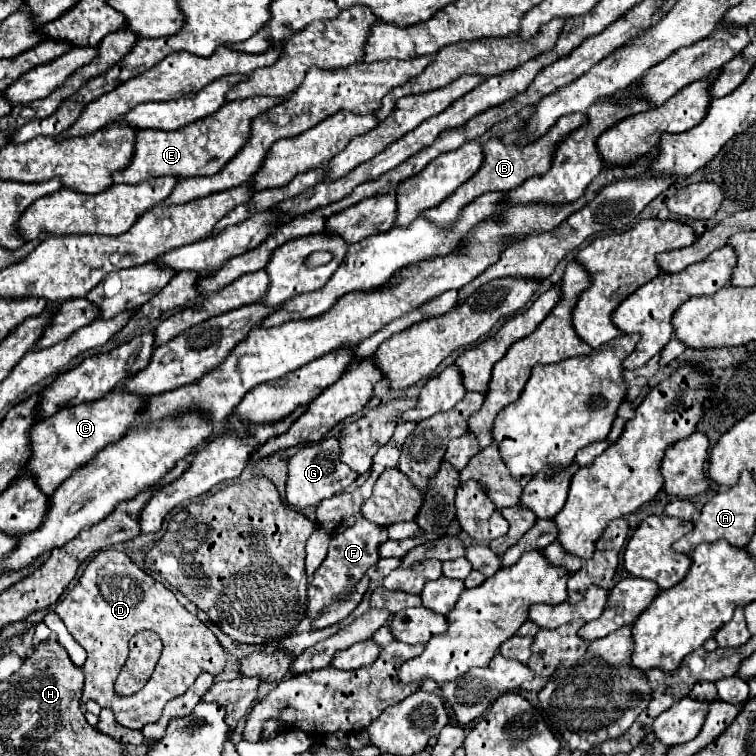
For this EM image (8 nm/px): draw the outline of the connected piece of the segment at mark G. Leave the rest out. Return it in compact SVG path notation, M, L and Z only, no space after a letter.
M332 435L328 439L322 439L314 445L302 447L294 457L288 459L288 479L286 479L286 497L284 503L288 503L294 509L304 509L304 507L316 507L324 499L334 497L340 493L344 487L356 481L356 473L340 461L340 445L338 437Z

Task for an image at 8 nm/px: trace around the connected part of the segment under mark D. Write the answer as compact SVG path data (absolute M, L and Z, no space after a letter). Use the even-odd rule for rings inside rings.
M116 549L100 551L88 561L84 575L64 595L64 599L56 603L54 613L88 653L86 663L80 667L84 673L82 705L92 699L100 707L112 709L118 723L124 727L142 729L144 725L158 721L164 705L182 695L202 671L218 675L226 665L224 649L208 625L186 611L170 589L144 573L128 555ZM144 629L156 631L164 641L162 657L156 663L150 681L138 693L120 697L114 691L114 681L126 661L128 641Z

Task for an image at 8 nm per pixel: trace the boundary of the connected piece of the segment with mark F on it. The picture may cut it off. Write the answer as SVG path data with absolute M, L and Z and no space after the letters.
M358 519L354 523L354 527L350 527L344 533L332 537L330 547L328 547L328 557L324 559L324 563L314 573L314 577L308 585L308 613L306 613L306 619L310 623L314 623L320 617L322 609L346 601L346 597L350 597L356 591L356 583L378 561L376 545L380 545L384 541L388 541L386 529L380 527L380 525L374 525L366 519Z

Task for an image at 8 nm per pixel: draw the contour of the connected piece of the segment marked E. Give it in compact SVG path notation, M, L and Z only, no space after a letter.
M250 97L242 101L224 103L216 113L194 121L176 131L158 131L158 129L142 129L136 133L136 145L132 161L126 169L120 169L112 175L114 183L142 183L156 177L198 177L198 175L214 175L218 173L248 141L250 137L250 121L264 113L266 109L282 103L284 99L274 97Z

